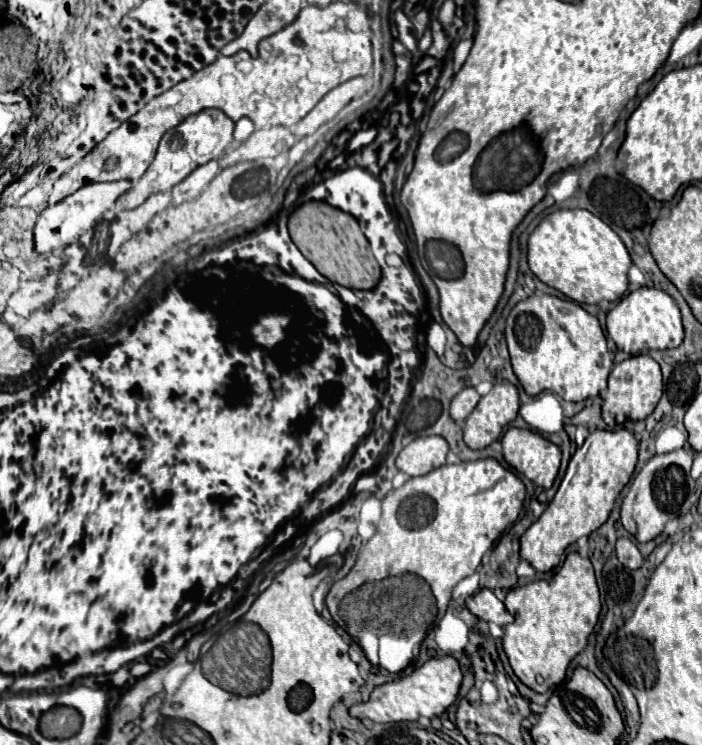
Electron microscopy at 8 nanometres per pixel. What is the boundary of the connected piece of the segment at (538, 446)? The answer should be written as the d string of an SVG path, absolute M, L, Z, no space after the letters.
M508 428L502 436L504 460L542 488L550 488L560 468L560 448L534 430Z

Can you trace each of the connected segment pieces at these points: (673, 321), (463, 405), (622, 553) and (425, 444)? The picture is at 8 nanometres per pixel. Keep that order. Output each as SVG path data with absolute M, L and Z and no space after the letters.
M642 286L618 300L618 304L606 316L606 330L616 346L626 354L646 354L648 350L676 348L684 340L682 316L674 298L664 290L648 286Z
M464 388L462 392L458 392L454 398L452 398L452 404L450 404L450 416L462 424L466 420L466 416L474 410L474 406L478 404L480 400L480 394L476 392L476 388Z
M620 538L620 540L616 542L616 552L618 552L618 560L620 560L626 568L630 568L630 570L638 570L638 568L642 566L642 562L644 562L640 550L638 550L636 544L634 544L632 540L628 540L628 538Z
M440 436L416 437L398 456L396 466L408 476L422 476L446 462L448 442Z

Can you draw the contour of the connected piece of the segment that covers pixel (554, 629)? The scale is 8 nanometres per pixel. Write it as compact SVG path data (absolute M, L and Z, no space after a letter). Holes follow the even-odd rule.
M570 552L550 580L536 580L512 588L506 594L504 604L508 612L514 614L514 622L504 628L502 638L514 674L536 692L546 692L552 686L558 686L566 678L568 664L586 648L588 636L592 634L602 610L590 558ZM536 676L542 676L544 682L538 684Z

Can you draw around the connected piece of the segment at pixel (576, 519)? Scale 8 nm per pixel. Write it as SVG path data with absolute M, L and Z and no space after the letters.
M594 430L590 433L584 444L572 455L560 488L544 514L522 534L520 558L528 560L538 572L556 568L570 544L582 536L590 536L608 520L618 494L628 484L636 468L636 462L638 440L630 430Z

